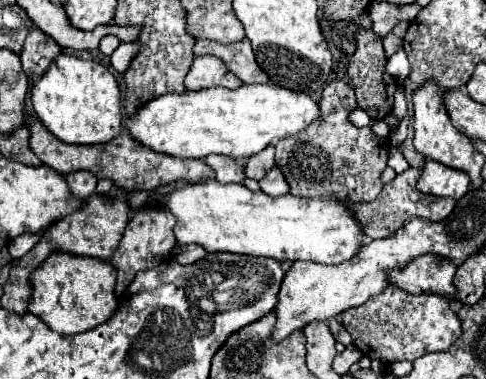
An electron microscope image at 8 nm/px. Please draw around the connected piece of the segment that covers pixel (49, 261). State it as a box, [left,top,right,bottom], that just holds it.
[27,251,119,335]

